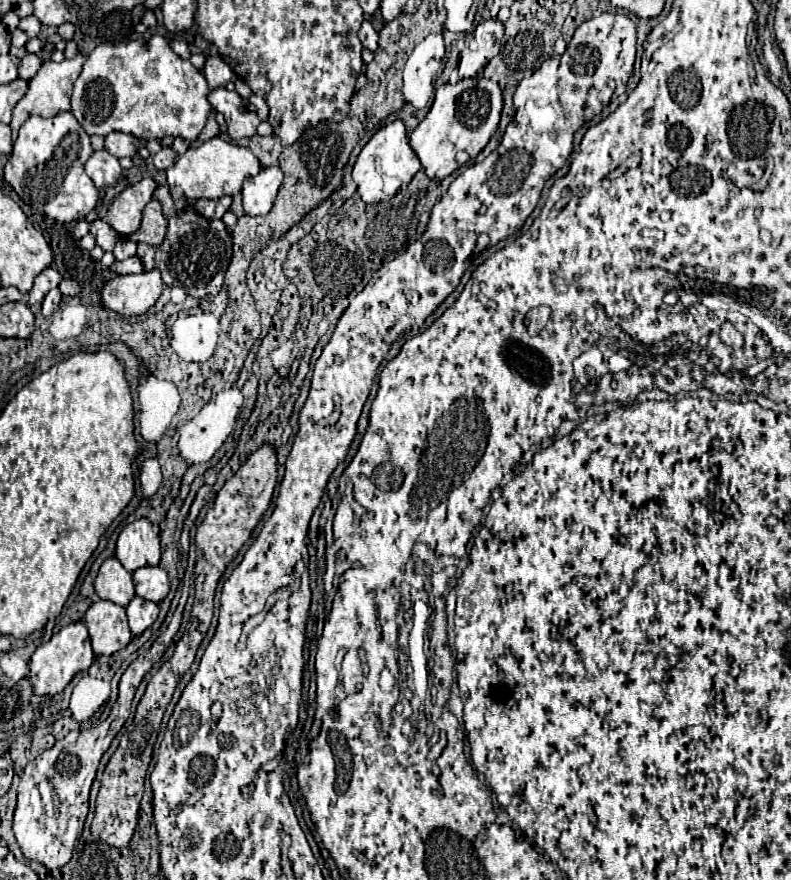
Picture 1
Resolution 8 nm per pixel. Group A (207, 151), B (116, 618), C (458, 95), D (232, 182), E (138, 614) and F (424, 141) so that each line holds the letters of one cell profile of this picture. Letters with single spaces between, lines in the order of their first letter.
A D
B
C F
E

